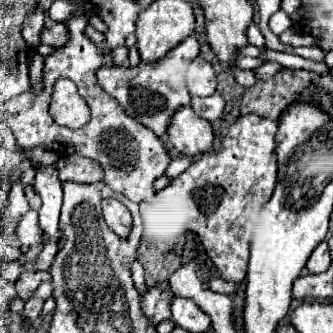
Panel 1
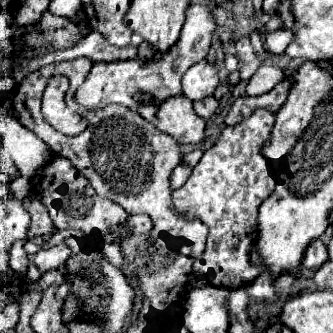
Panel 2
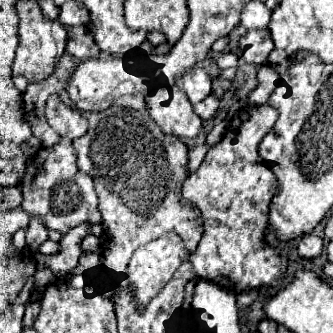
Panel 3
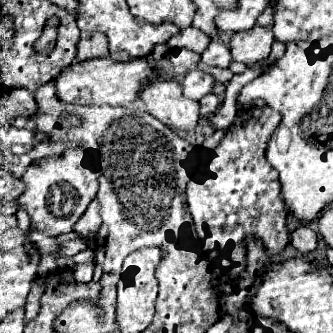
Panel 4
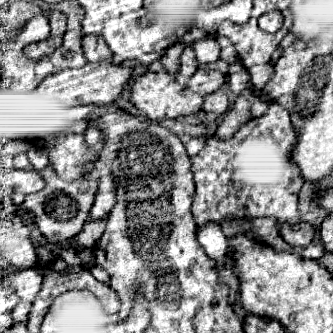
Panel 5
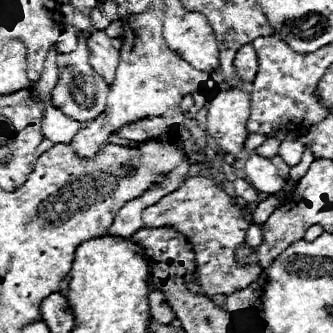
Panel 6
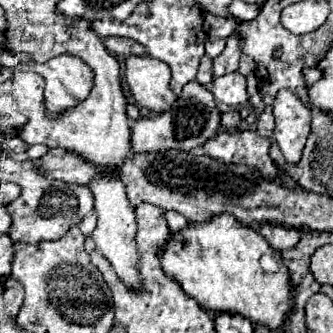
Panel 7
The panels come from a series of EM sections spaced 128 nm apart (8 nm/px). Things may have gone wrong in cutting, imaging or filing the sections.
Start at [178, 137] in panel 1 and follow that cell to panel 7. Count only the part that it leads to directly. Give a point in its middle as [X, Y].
[149, 80]

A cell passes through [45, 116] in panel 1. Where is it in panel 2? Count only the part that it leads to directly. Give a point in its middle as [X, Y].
[126, 158]

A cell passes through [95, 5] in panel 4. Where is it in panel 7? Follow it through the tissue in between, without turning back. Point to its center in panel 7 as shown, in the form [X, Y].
[172, 28]

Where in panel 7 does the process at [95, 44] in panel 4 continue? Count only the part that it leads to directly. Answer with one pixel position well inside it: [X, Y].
[122, 48]

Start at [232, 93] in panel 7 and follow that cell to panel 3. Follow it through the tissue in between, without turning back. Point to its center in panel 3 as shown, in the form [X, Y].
[197, 83]

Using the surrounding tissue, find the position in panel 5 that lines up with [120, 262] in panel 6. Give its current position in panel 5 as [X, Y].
[235, 248]

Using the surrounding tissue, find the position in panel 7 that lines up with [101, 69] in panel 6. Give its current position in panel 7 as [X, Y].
[49, 172]

